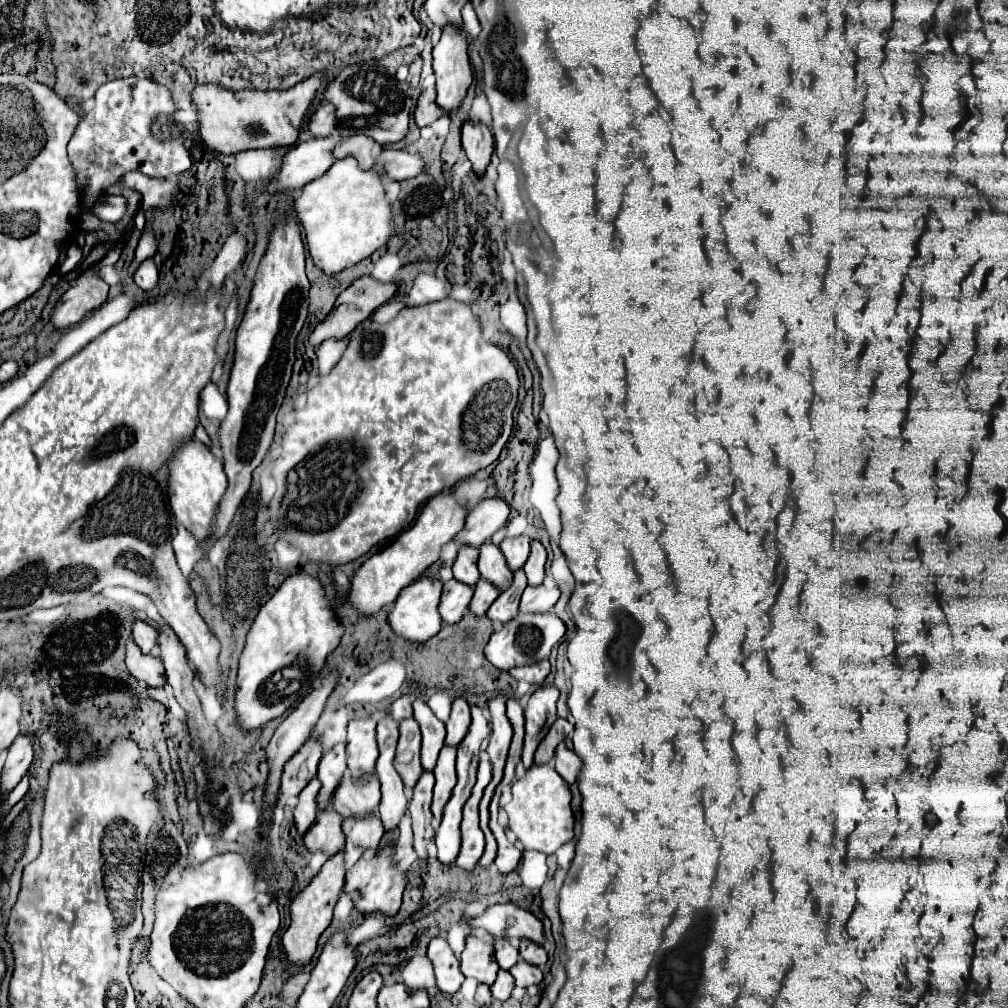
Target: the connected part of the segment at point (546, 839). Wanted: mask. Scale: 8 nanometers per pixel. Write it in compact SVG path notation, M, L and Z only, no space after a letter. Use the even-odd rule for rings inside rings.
M564 739L556 749L554 765L552 763L532 765L522 779L512 783L512 799L508 805L504 805L504 809L510 819L510 829L514 831L518 841L524 845L524 849L536 849L550 855L560 845L568 843L574 837L574 815L570 809L572 793L568 785L576 781L580 769L582 769L580 757L566 747L566 739Z

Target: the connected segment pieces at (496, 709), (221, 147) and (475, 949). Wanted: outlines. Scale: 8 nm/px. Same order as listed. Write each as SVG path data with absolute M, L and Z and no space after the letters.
M498 695L498 697L490 699L488 709L490 709L490 723L492 723L488 755L490 755L490 761L498 761L498 763L494 763L494 777L488 785L488 789L484 791L484 797L492 797L492 793L494 793L492 789L500 783L504 761L508 757L508 747L512 741L512 725L506 717L506 697Z
M322 75L294 85L288 91L226 91L218 85L198 85L192 93L200 111L200 137L218 153L234 155L262 147L290 147L298 141L304 117L312 107L316 93L324 87Z
M474 935L466 939L466 949L462 951L462 965L464 977L474 977L478 983L492 985L496 981L498 963L494 961L494 947Z

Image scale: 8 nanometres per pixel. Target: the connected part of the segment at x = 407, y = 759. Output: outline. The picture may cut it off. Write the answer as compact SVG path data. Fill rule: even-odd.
M408 717L400 723L400 741L394 761L404 785L406 785L406 797L410 799L412 787L416 785L422 765L420 765L420 725L414 717Z

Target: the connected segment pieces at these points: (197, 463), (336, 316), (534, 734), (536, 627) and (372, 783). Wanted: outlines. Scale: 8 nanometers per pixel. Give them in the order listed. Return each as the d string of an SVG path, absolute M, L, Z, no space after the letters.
M190 441L178 449L170 461L168 499L176 519L194 535L198 543L206 543L214 535L214 521L218 505L228 489L228 477L222 463L210 453L210 449L198 441Z
M364 275L364 277L356 279L346 291L342 291L342 293L338 295L338 299L336 299L334 309L330 311L330 315L328 315L322 323L316 325L316 329L314 329L312 335L310 335L310 343L312 343L312 345L320 345L322 341L332 339L332 337L344 339L350 331L356 329L358 323L366 321L380 305L384 305L386 301L390 301L390 299L394 297L396 289L398 289L396 283L382 283L382 281L378 281L378 279L370 277L370 275Z
M542 685L538 687L526 705L526 737L524 737L524 751L522 751L522 763L528 769L534 761L534 751L538 743L546 737L552 723L558 719L556 715L556 701L558 701L558 689L554 685Z
M552 611L550 613L518 613L518 617L504 623L500 631L492 633L484 653L494 667L498 667L500 671L510 671L512 667L530 665L530 663L546 659L552 647L564 637L564 633L566 633L566 625Z
M346 773L342 777L342 781L340 781L340 785L334 791L332 801L330 801L330 805L344 817L364 817L366 813L374 813L378 803L380 803L380 783L378 783L376 775L354 779L354 777L350 777L350 773Z

